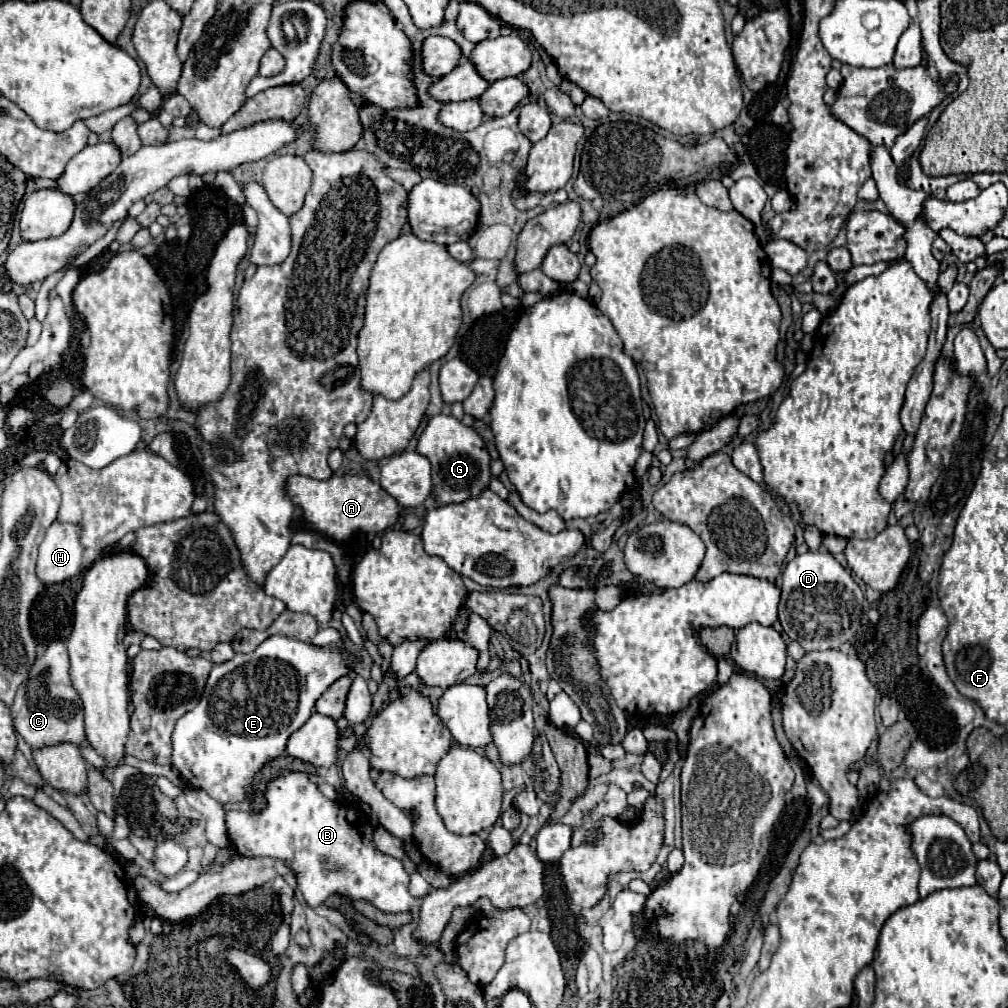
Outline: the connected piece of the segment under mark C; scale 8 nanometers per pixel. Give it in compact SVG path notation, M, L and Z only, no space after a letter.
M51 642L45 648L45 654L37 658L29 670L27 682L23 682L17 690L11 710L17 732L33 750L61 742L71 742L77 746L85 742L81 698L77 698L77 692L69 680L69 656L63 642Z

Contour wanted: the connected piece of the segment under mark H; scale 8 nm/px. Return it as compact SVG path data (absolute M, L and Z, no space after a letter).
M53 522L39 546L37 578L43 584L57 584L81 572L83 546L79 542L77 526L67 522Z

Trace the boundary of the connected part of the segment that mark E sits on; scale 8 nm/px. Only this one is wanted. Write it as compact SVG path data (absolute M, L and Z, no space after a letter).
M273 636L257 646L257 650L251 654L235 654L233 660L215 664L201 702L175 724L173 766L179 770L183 784L189 788L203 788L221 804L245 800L253 792L251 782L255 772L259 772L271 758L285 754L287 738L309 720L319 696L337 678L351 674L351 664L357 662L359 658L355 654L339 646L315 646L295 638Z

